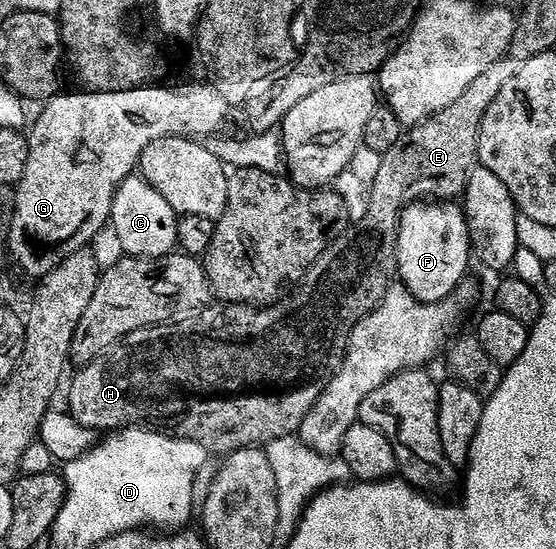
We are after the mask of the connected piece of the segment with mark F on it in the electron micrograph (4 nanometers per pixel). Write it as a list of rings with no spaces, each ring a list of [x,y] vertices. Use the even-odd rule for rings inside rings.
[[[420,202],[418,204],[412,204],[410,208],[404,208],[398,221],[397,229],[399,228],[399,268],[397,264],[397,276],[401,279],[402,287],[406,288],[408,292],[413,294],[413,298],[417,298],[422,304],[436,304],[441,302],[445,298],[449,298],[454,294],[455,289],[460,284],[464,283],[465,277],[463,276],[467,272],[467,267],[473,264],[473,251],[470,230],[467,228],[467,217],[464,216],[464,209],[455,202]]]

